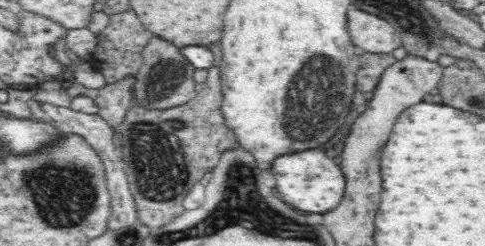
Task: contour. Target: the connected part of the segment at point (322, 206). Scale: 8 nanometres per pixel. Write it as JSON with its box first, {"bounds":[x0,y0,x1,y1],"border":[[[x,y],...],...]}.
{"bounds":[271,150,345,214],"border":[[[307,150],[307,152],[283,156],[283,160],[279,159],[279,164],[277,162],[273,162],[273,164],[275,166],[271,170],[273,172],[271,176],[275,176],[275,178],[272,178],[272,183],[279,191],[278,198],[291,204],[293,208],[303,210],[303,212],[325,214],[333,208],[337,208],[337,204],[341,202],[343,192],[345,192],[345,176],[333,159],[327,158],[323,152]]]}

